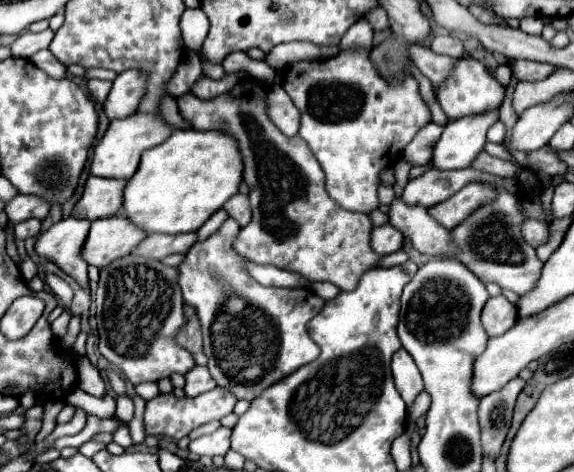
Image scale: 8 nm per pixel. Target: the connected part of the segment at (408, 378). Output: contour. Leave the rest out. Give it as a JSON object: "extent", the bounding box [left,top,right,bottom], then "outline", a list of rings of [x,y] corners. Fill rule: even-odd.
{"extent":[392,349,422,405],"outline":[[[398,349],[392,357],[392,373],[394,373],[394,383],[396,389],[400,391],[402,399],[412,405],[416,395],[422,391],[422,377],[420,377],[420,369],[416,367],[416,363],[412,361],[410,353],[406,349]]]}

